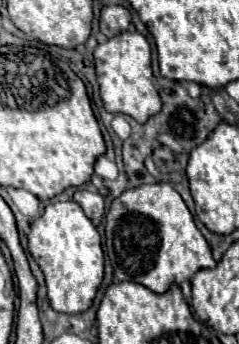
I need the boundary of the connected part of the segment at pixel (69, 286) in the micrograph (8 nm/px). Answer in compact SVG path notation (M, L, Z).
M74 200L44 208L44 214L30 224L28 250L44 272L48 300L56 312L80 314L90 308L104 276L104 252L98 230Z

